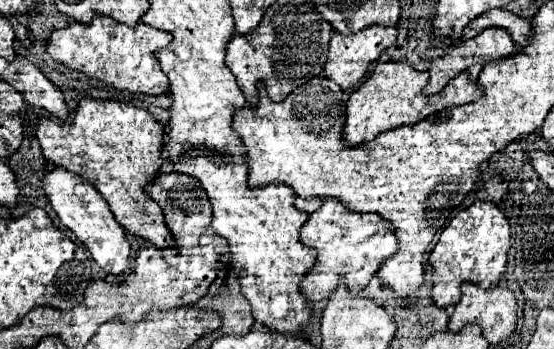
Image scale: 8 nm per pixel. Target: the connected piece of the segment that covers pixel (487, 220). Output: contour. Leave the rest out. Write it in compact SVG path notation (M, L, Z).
M475 202L449 222L435 244L429 262L433 264L433 290L431 298L437 306L445 308L459 302L459 286L469 280L481 288L497 286L505 274L509 252L509 220L491 202Z

